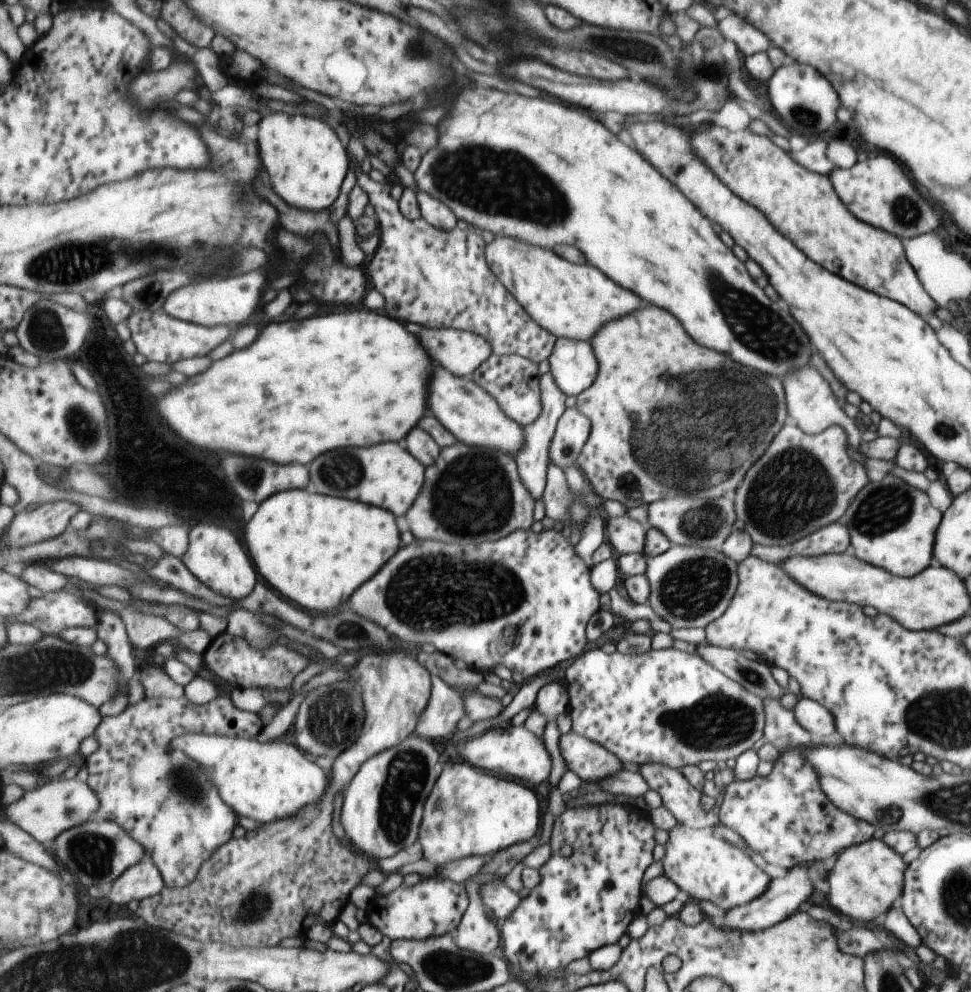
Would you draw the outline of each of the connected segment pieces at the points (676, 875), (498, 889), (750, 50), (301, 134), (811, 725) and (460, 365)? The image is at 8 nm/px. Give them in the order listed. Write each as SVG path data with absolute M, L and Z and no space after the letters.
M677 823L668 830L668 839L664 844L662 874L678 890L683 890L689 900L711 902L717 908L728 911L747 904L751 898L757 898L767 890L769 878L749 860L749 856L720 836L705 829L686 829Z
M503 880L486 884L480 892L483 906L492 910L499 924L505 922L520 907L521 896Z
M729 14L717 22L717 28L725 40L735 42L740 57L767 50L767 38L753 26L745 24L741 18Z
M279 111L263 115L258 125L260 158L271 176L275 192L299 208L332 208L349 172L349 154L339 133L323 119Z
M801 697L792 709L794 721L811 736L827 736L836 730L832 713L817 701Z
M442 328L423 330L421 342L429 348L430 355L437 356L437 364L460 377L472 377L474 372L492 355L492 344L477 333L465 329Z

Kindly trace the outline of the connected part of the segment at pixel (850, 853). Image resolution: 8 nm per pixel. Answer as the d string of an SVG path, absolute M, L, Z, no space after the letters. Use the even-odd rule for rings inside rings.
M871 838L855 846L850 846L836 855L826 876L827 886L829 886L829 890L825 894L826 898L837 912L847 916L850 920L873 921L873 918L877 918L879 914L883 916L889 912L889 906L895 902L895 898L899 894L902 894L906 868L907 865L901 859L901 854L889 848L883 840Z

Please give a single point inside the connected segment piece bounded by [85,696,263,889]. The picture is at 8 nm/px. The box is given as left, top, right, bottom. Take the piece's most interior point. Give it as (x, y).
(164, 799)

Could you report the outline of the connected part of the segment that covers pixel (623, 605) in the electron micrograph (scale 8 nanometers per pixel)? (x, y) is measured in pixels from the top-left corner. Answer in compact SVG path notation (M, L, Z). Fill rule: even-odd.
M614 588L609 593L611 598L611 610L616 622L622 624L630 624L636 620L648 620L652 626L654 626L656 632L663 632L669 634L672 628L661 618L651 610L651 607L647 602L638 605L637 603L627 603L617 593L617 588Z

